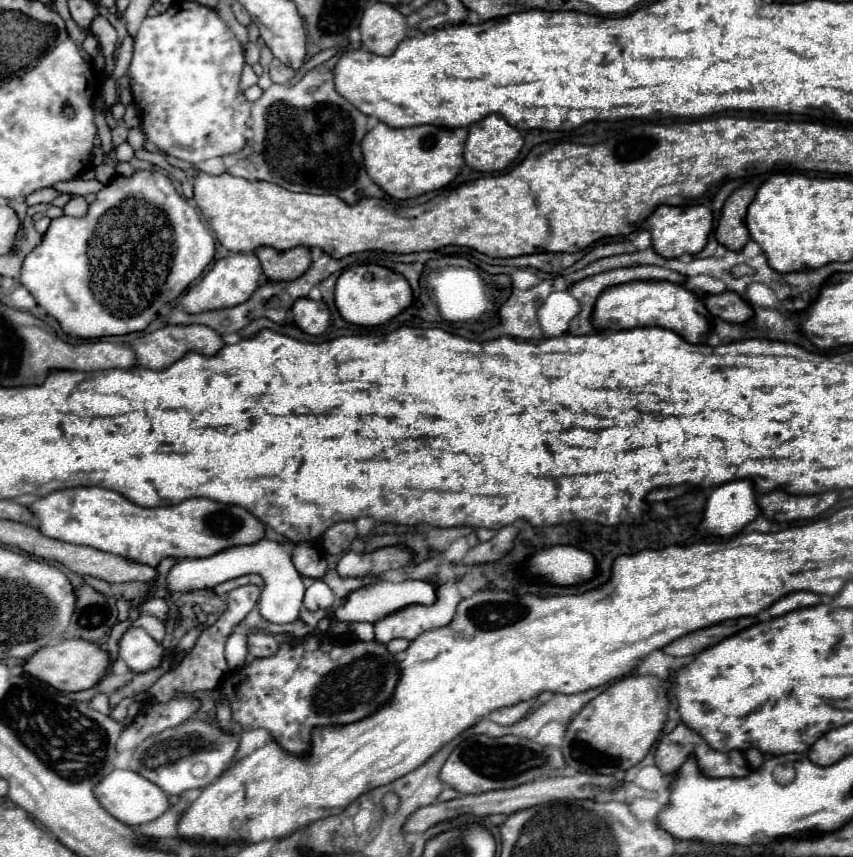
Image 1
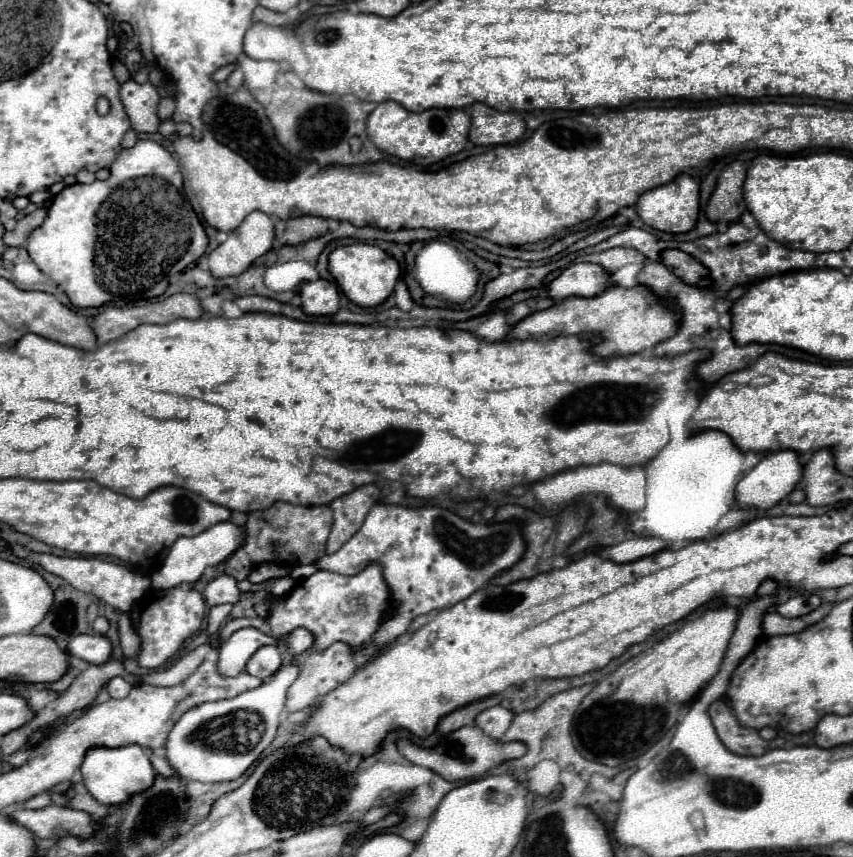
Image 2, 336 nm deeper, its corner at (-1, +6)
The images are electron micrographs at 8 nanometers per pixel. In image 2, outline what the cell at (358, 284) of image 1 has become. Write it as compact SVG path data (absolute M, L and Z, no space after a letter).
M354 242L336 248L330 258L328 258L328 270L334 276L337 285L342 288L342 292L358 306L378 306L382 304L394 290L394 284L400 276L400 266L398 262L386 254L382 248L366 242Z

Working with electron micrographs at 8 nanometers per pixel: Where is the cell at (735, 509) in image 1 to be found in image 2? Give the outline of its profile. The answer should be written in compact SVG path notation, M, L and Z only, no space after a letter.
M778 450L766 456L756 468L752 468L736 486L736 502L744 508L772 508L784 500L802 478L802 462L796 450Z

